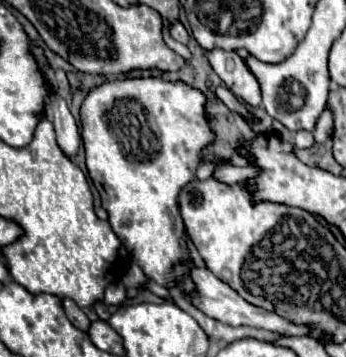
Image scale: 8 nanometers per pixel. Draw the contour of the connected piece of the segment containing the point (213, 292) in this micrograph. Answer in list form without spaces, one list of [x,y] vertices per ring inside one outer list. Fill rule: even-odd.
[[[193,267],[191,269],[191,279],[195,281],[197,289],[193,295],[187,295],[187,299],[199,307],[207,317],[213,317],[213,319],[219,319],[227,325],[233,325],[233,327],[239,327],[239,325],[249,325],[249,327],[259,327],[259,329],[269,329],[269,331],[275,331],[279,335],[295,335],[295,337],[303,337],[303,335],[311,335],[311,329],[307,325],[297,325],[293,321],[287,321],[283,317],[279,317],[277,313],[273,311],[265,311],[257,305],[251,305],[247,303],[235,289],[231,289],[227,283],[223,283],[221,279],[217,279],[209,269],[199,269],[199,267]]]

